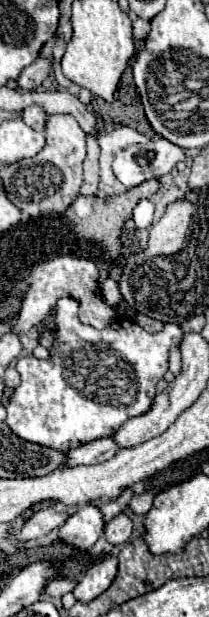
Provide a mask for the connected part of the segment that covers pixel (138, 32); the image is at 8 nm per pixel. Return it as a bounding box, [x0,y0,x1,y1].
[132,17,150,39]

